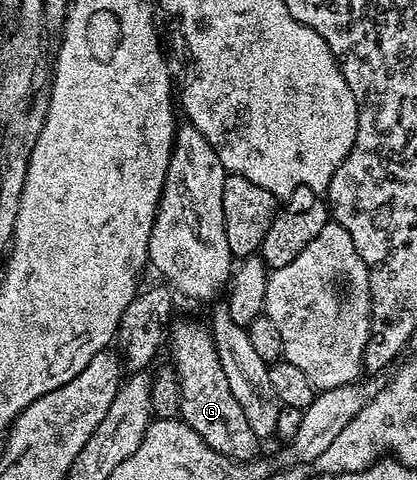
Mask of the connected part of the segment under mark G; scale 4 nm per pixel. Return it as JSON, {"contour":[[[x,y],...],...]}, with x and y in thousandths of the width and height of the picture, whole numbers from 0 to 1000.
{"contour":[[[436,667],[427,677],[410,681],[403,692],[403,733],[408,725],[408,750],[417,775],[427,781],[432,796],[432,867],[446,877],[508,938],[537,946],[552,958],[576,958],[597,963],[621,948],[619,931],[624,919],[614,904],[604,904],[604,888],[595,888],[595,877],[585,873],[585,854],[576,854],[576,838],[556,823],[556,813],[547,806],[547,785],[528,763],[528,738],[518,738],[513,706],[504,700],[501,681],[492,673],[472,675],[465,667]]]}

